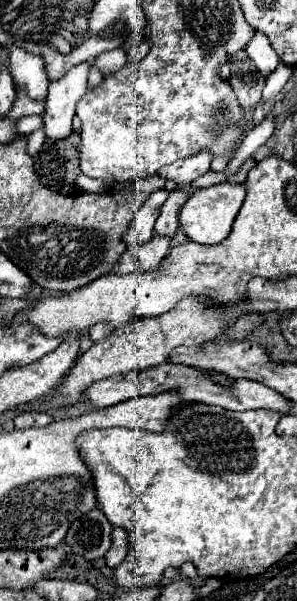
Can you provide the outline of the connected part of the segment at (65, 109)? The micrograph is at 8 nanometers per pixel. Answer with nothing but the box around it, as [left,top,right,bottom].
[43,63,89,141]

